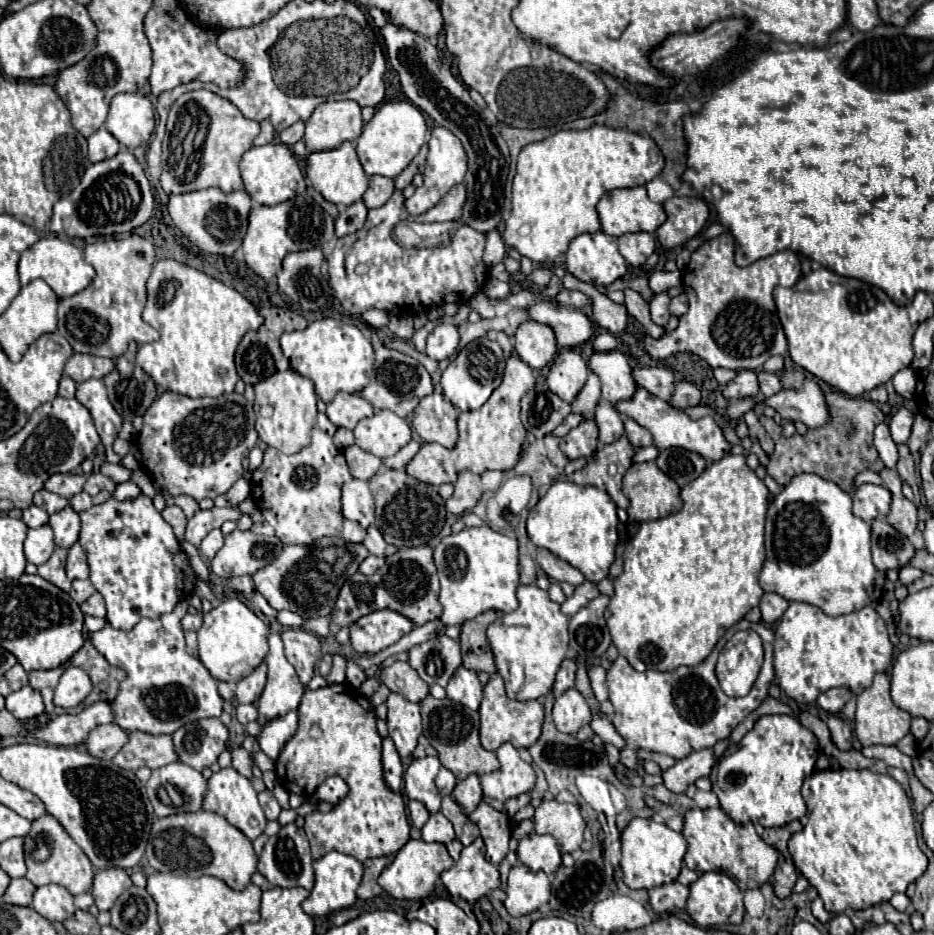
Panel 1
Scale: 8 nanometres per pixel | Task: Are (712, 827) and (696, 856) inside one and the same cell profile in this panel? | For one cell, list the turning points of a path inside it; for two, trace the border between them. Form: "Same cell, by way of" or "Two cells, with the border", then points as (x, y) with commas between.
Same cell, by way of (704, 844)

